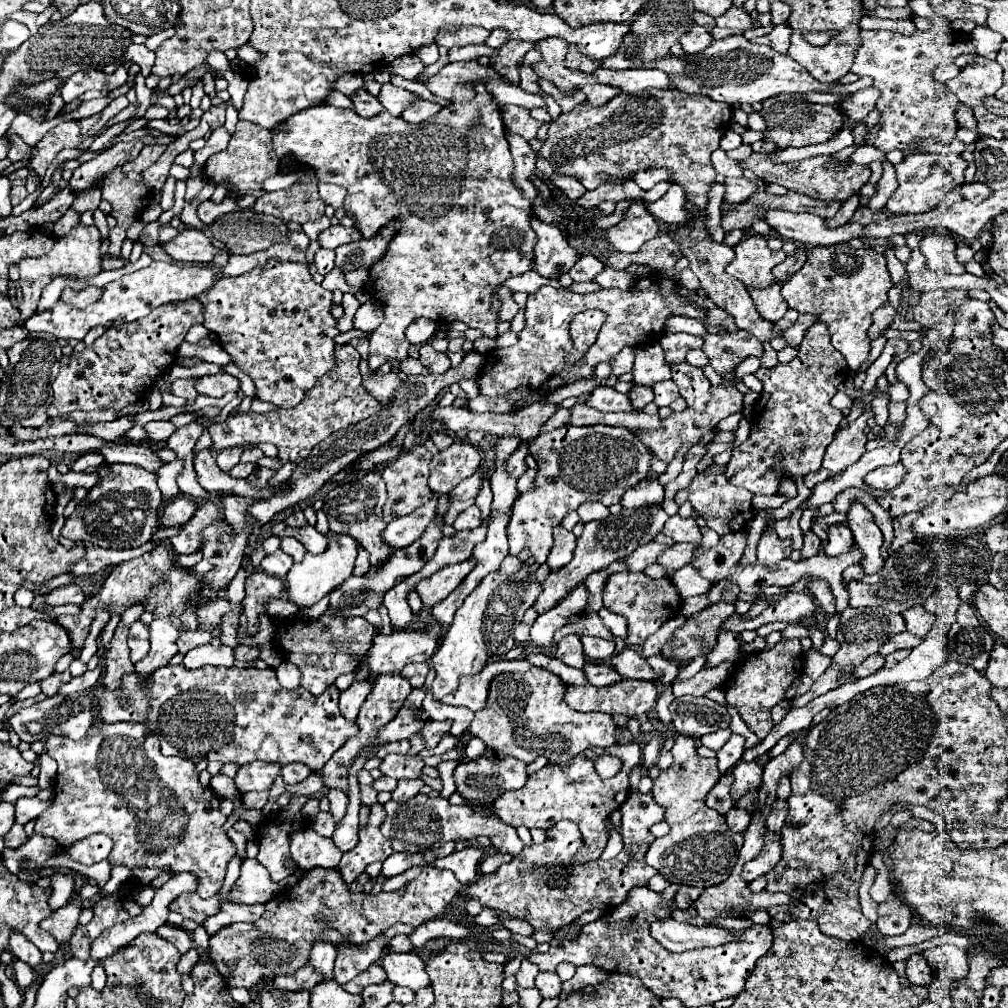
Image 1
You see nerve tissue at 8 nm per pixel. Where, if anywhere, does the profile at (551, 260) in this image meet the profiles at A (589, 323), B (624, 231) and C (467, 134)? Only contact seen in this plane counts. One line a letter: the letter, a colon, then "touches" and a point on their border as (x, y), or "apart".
A: apart
B: apart
C: touches (535, 236)

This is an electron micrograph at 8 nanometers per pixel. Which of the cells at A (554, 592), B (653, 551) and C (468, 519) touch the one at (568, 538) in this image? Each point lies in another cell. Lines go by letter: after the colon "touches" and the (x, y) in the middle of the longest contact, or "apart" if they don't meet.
A: touches (570, 560)
B: apart
C: apart

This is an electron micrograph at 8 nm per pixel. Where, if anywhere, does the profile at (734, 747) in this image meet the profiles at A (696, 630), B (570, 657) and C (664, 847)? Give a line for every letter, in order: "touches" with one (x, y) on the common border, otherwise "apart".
A: apart
B: apart
C: touches (717, 765)

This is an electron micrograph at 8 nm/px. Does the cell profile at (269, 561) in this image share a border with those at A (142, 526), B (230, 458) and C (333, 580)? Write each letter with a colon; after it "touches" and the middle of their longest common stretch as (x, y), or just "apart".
A: apart
B: apart
C: touches (288, 570)

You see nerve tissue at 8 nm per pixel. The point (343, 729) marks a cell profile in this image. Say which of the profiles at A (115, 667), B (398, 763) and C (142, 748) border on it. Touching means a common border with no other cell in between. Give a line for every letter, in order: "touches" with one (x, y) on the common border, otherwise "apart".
A: touches (119, 687)
B: apart
C: touches (151, 732)

